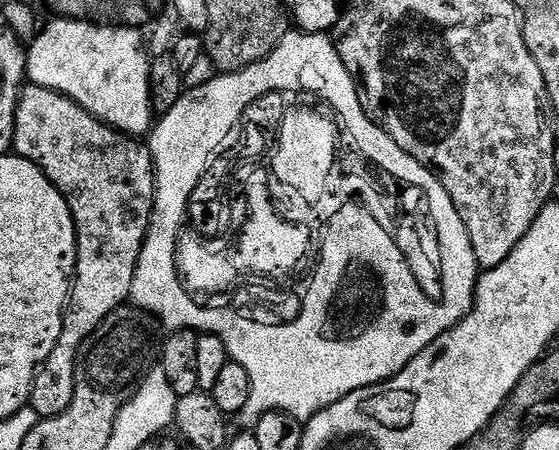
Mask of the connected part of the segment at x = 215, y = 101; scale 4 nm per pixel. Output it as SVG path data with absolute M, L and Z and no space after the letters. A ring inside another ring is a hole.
M291 30L280 42L280 46L276 46L276 50L272 50L272 54L268 58L264 58L239 72L224 72L215 75L215 77L215 80L206 80L203 84L196 85L195 88L187 87L179 101L167 113L160 116L149 133L148 147L154 156L154 174L156 177L154 212L150 216L150 229L146 231L146 241L138 259L138 269L130 295L133 303L150 313L163 329L192 328L199 334L218 336L220 342L224 342L227 357L233 363L235 360L246 371L246 380L250 383L250 393L247 394L246 405L242 408L242 420L246 423L243 425L253 426L257 424L265 412L283 412L292 418L305 422L311 420L316 414L320 414L320 410L340 402L340 398L344 398L356 390L390 380L397 372L404 370L404 366L408 366L408 362L412 362L412 358L416 358L416 354L420 354L420 350L424 350L432 342L436 342L436 338L440 338L440 334L444 334L449 328L460 323L470 313L470 307L474 305L474 290L478 285L480 269L476 262L476 254L472 254L472 242L468 242L468 230L464 226L456 206L452 206L452 198L448 198L448 190L444 190L444 186L433 172L426 169L420 162L416 162L416 158L412 158L407 152L400 150L400 146L396 146L396 142L392 142L392 138L386 131L370 121L364 106L360 106L358 84L352 78L352 74L348 74L344 62L340 62L340 54L329 35ZM272 87L282 88L289 92L311 92L313 95L318 95L334 109L336 120L330 122L330 130L332 130L330 164L328 164L328 156L324 156L324 158L318 156L318 162L316 162L316 176L318 178L316 178L316 182L310 182L310 160L302 162L302 158L292 162L292 178L284 180L284 176L278 174L276 124L274 124L274 130L270 132L270 168L264 168L258 172L246 172L246 170L240 170L236 166L235 120L238 120L238 113L241 112L242 108L247 108L248 102L252 102L255 97L262 96L262 93ZM340 120L346 126L344 132L340 132ZM214 145L216 145L218 156L222 160L222 178L216 180L218 188L206 188L206 196L210 196L210 202L206 202L202 208L204 208L204 212L220 212L220 214L204 214L206 222L178 222L182 217L182 209L185 208L186 196L189 196L190 189L194 187L194 181L198 179L198 174L205 164L206 156L209 156ZM384 168L388 168L390 172L398 173L398 176L405 176L406 180L410 180L410 182L425 186L426 190L430 191L430 196L434 196L434 204L438 204L438 223L454 224L454 228L442 228L442 232L446 232L446 236L442 236L442 250L445 252L446 264L450 264L450 304L446 304L446 308L434 308L434 305L426 304L426 297L422 296L422 292L419 292L418 288L415 287L414 281L410 278L410 273L406 271L406 265L402 264L399 254L396 252L398 240L392 238L392 232L396 232L394 230L396 226L390 226L392 220L388 224L384 224L382 212L378 218L370 218L370 210L390 192L390 186L384 186L384 172L386 172ZM175 224L208 224L208 230L198 230L198 232L194 232L196 236L190 232L175 234L177 232L176 227L174 227Z

